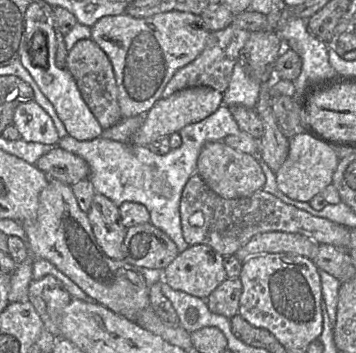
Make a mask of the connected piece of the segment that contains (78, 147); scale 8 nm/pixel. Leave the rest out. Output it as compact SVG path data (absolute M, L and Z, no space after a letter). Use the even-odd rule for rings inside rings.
M223 103L205 119L181 128L178 131L182 139L181 145L164 155L154 154L144 145L112 141L101 136L92 140L78 141L67 135L58 140L57 147L87 162L89 175L86 179L93 184L96 193L107 197L118 207L126 201L144 205L149 212L149 222L166 233L175 242L180 253L189 247L181 227L179 210L181 194L188 179L196 173L200 151L207 142L223 141L226 136L237 134L239 131L230 107ZM154 177L161 177L170 186L169 198L159 197L152 191Z

